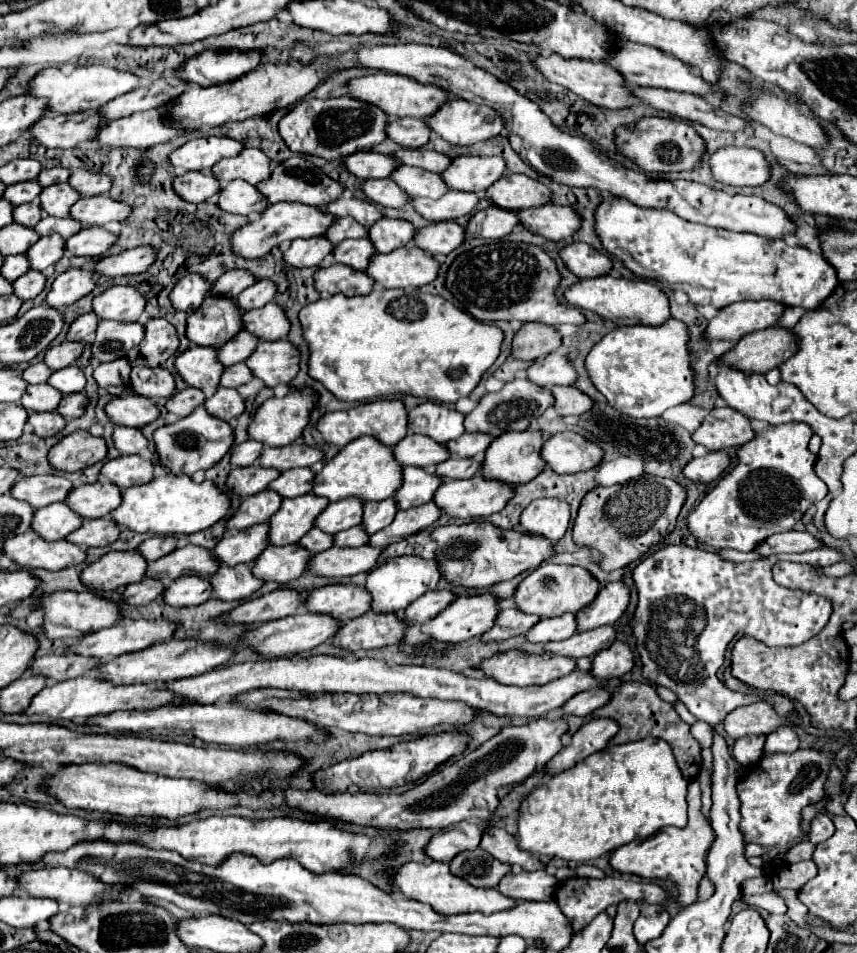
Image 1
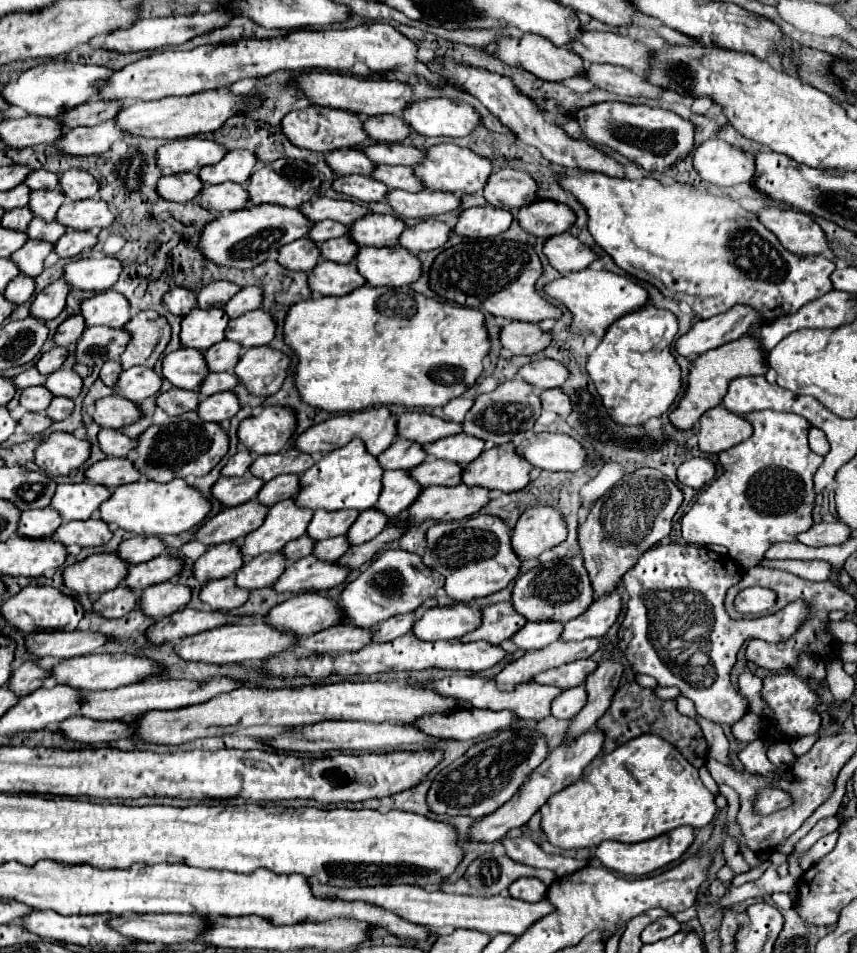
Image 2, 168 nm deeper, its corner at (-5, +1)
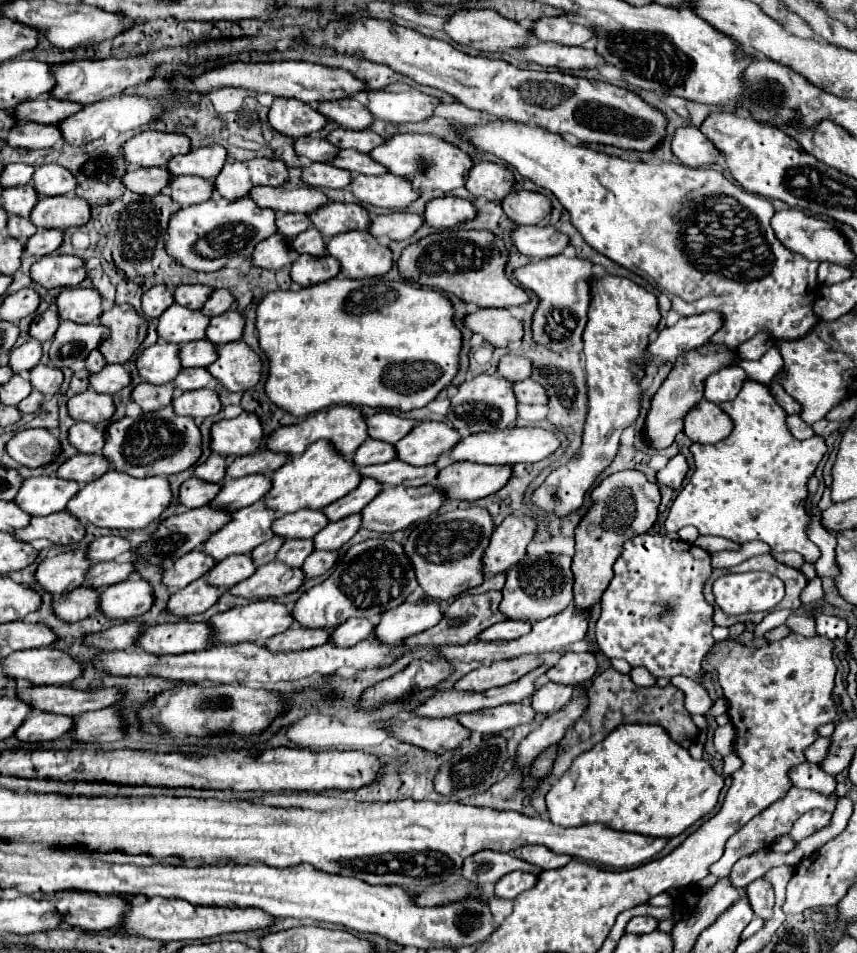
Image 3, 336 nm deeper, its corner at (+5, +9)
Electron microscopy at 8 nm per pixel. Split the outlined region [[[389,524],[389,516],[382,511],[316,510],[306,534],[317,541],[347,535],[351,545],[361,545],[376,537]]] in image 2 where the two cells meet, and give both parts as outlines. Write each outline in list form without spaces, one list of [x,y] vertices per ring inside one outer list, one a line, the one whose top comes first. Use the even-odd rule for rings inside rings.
[[[372,507],[370,510],[359,512],[356,521],[347,531],[347,538],[351,545],[361,545],[374,539],[388,524],[389,516]]]
[[[316,510],[307,527],[306,534],[316,542],[339,537],[339,535],[347,535],[347,531],[358,516],[359,511],[355,510]]]

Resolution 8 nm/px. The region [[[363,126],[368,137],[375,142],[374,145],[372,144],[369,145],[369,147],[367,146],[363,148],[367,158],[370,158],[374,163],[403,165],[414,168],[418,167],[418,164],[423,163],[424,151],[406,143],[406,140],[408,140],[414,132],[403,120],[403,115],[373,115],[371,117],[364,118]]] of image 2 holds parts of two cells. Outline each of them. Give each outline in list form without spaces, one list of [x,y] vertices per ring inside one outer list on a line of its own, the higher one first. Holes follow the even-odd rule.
[[[384,114],[364,118],[363,126],[375,143],[406,142],[414,132],[403,120],[403,115]]]
[[[406,142],[375,143],[363,148],[367,158],[376,164],[418,167],[423,163],[424,151]]]

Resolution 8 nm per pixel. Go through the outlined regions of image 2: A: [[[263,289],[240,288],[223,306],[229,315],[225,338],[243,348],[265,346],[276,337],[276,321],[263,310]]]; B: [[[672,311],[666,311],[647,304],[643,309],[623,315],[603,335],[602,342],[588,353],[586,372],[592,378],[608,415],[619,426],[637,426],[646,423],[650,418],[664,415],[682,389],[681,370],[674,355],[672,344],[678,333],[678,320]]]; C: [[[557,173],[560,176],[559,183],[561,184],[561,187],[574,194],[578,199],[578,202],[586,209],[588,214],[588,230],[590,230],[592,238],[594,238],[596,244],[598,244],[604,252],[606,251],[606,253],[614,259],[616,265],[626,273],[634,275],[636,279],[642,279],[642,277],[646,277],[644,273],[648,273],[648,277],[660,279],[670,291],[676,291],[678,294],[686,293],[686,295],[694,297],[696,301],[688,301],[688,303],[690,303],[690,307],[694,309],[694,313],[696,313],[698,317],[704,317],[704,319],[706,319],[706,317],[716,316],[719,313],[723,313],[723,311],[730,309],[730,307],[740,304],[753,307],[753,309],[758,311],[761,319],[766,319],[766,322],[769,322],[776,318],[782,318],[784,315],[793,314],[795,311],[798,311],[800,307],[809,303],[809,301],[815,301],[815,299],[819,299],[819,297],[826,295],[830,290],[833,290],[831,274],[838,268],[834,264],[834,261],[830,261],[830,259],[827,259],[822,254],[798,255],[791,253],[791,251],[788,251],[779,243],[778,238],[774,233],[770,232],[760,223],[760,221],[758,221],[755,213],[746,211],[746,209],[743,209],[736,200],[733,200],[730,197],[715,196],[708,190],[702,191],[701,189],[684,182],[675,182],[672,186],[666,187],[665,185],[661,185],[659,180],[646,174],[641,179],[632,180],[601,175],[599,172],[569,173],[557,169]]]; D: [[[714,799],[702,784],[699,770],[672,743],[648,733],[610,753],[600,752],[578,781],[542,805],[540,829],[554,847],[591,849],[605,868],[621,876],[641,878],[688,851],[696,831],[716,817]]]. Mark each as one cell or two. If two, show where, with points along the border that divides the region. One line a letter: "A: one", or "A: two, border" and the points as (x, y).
A: two, border (262, 306), (245, 313), (229, 319)
B: one
C: one
D: two, border (696, 830), (692, 826), (681, 825), (640, 842), (604, 840), (593, 851)

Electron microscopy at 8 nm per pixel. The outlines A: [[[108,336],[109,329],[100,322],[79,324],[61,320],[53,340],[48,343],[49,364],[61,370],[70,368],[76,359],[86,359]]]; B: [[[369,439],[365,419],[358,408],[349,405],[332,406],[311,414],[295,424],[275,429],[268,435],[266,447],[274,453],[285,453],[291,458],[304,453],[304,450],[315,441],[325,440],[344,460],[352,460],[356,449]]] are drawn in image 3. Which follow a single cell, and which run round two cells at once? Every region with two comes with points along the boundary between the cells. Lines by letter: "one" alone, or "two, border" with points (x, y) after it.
A: one
B: one

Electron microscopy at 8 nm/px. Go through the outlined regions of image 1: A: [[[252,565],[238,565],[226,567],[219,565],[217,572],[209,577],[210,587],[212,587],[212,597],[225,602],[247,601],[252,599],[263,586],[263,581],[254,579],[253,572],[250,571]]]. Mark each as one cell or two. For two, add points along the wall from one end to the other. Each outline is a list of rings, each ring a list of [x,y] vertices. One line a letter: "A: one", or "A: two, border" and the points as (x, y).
A: one

